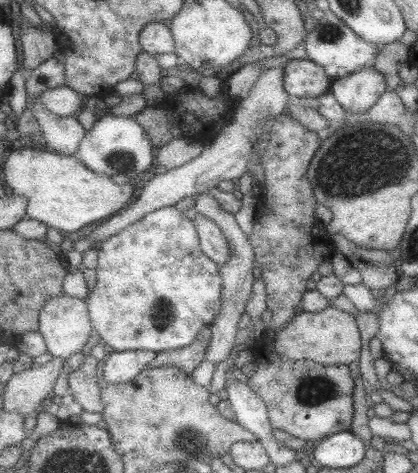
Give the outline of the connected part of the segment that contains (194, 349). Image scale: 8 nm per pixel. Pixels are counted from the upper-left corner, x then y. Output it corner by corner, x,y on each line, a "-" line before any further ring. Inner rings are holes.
206,326
200,331
200,334
196,335
194,342
187,347
156,353
156,358
152,360
149,367
156,368
164,364
176,366
191,376
194,369
205,360
210,341
211,330
209,326

